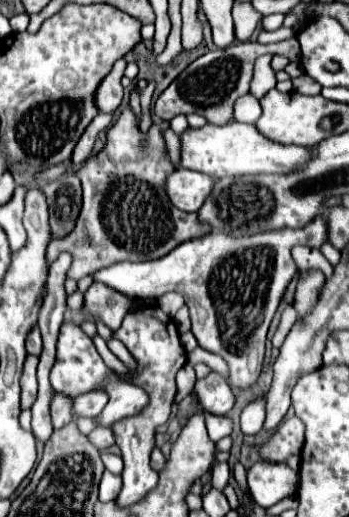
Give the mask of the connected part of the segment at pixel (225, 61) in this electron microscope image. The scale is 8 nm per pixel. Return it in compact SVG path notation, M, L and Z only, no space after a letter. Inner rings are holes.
M286 39L282 43L274 45L260 45L256 41L246 41L246 43L234 43L224 49L214 49L198 57L194 63L190 63L170 85L168 89L158 97L154 105L154 115L160 117L162 121L170 121L176 115L186 115L186 113L198 113L206 117L208 123L214 125L224 125L234 113L234 101L250 91L250 81L252 81L252 67L254 61L260 55L284 55L294 61L300 57L300 45L298 39Z

